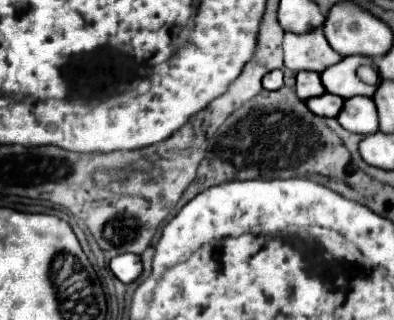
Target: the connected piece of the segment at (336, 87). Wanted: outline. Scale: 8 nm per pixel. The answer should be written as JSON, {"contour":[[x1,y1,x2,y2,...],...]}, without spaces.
{"contour":[[346,56,338,64,332,64,322,72,322,84,326,92,342,96,344,100,352,96,372,96,376,92,376,86,364,84,356,76,356,68,360,64,372,64,374,60,368,56]]}

